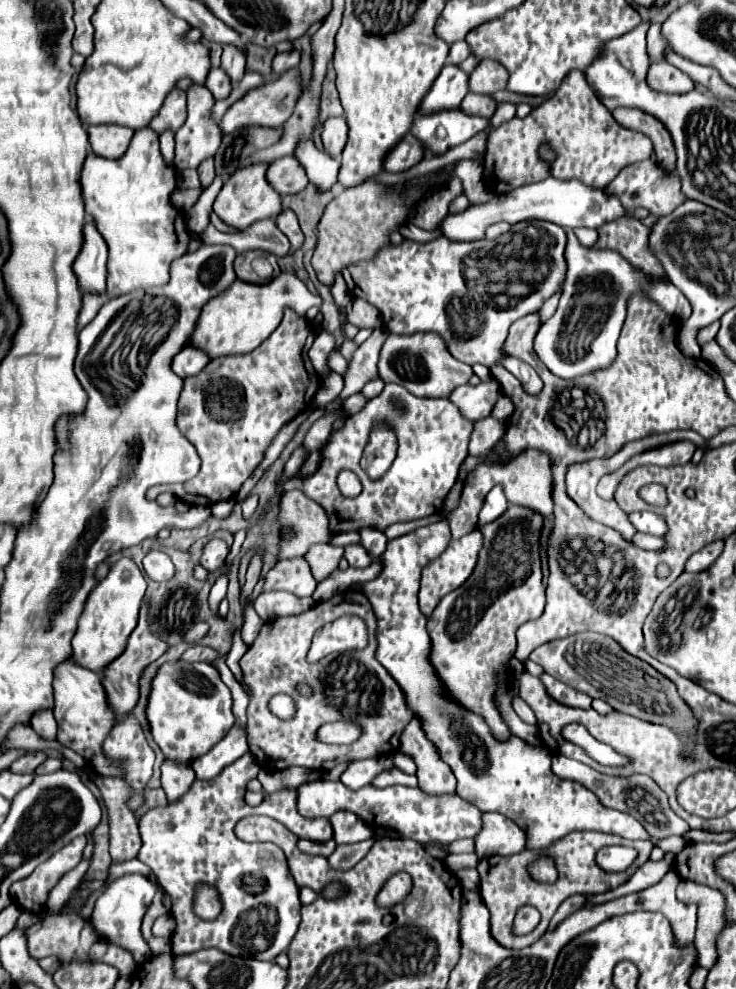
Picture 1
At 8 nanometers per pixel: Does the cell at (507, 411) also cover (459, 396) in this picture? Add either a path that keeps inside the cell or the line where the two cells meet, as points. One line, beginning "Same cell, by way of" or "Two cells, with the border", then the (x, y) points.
Two cells, with the border (491, 416), (495, 404), (497, 403), (497, 400), (502, 396), (502, 394)

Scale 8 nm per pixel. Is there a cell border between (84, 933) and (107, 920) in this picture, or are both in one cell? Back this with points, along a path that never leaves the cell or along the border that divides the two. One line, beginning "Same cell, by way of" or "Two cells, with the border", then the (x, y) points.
Two cells, with the border (90, 916), (91, 923), (96, 929), (96, 934), (104, 940), (109, 940), (114, 944), (121, 945), (122, 948), (128, 949), (133, 954), (137, 965)

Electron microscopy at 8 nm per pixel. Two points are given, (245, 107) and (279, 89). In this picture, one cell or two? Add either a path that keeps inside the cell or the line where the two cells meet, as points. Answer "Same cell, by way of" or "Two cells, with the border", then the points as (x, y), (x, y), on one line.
Same cell, by way of (262, 90)

